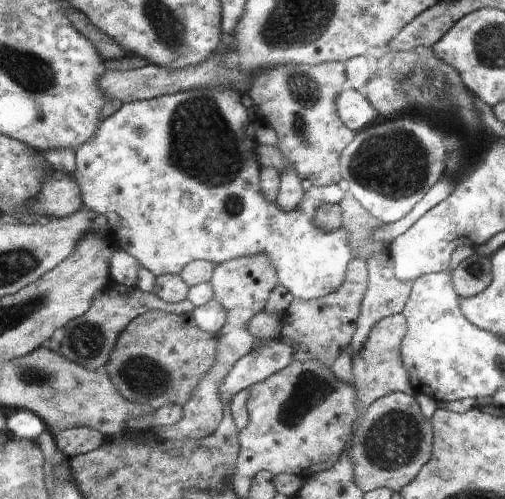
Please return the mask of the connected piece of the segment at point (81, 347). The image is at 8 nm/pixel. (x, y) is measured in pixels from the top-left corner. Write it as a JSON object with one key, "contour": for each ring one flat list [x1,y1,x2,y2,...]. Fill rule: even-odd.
{"contour":[[107,288,103,294,94,299,93,306,83,317,65,325,65,330,63,330,65,334,61,340,61,354,65,354,65,358,69,358,71,362,77,362,77,364,85,366,86,369,96,371,101,366,105,366,107,360,111,360,112,350,115,348,121,332,140,314,158,310,191,316,195,307,188,299,180,303,168,303,157,295,142,291,139,288,133,288,124,293]]}

